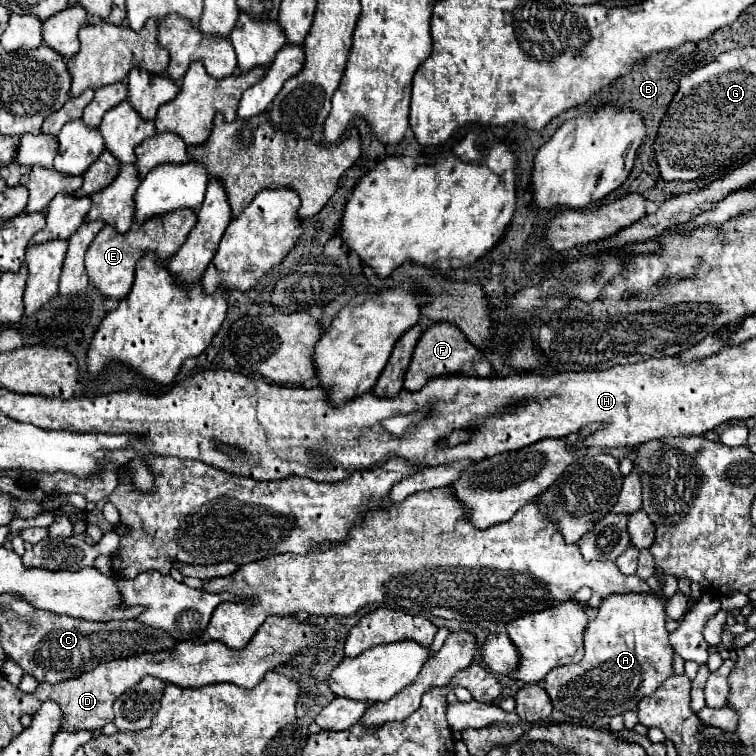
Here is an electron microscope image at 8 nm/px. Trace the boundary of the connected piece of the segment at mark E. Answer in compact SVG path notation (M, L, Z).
M144 222L134 224L126 234L118 234L112 226L104 226L86 252L86 270L90 280L104 296L118 300L126 298L134 282L136 262L148 252L154 252L158 262L166 262L184 244L184 238L194 228L194 224L196 222Z

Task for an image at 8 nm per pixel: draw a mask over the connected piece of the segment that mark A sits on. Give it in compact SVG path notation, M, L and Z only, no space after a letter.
M612 594L602 600L596 618L592 618L584 630L584 658L578 664L550 670L542 680L554 710L564 712L572 720L590 722L592 718L612 718L616 714L636 710L640 698L654 694L654 690L674 674L674 650L668 644L664 604L664 598L654 594Z

